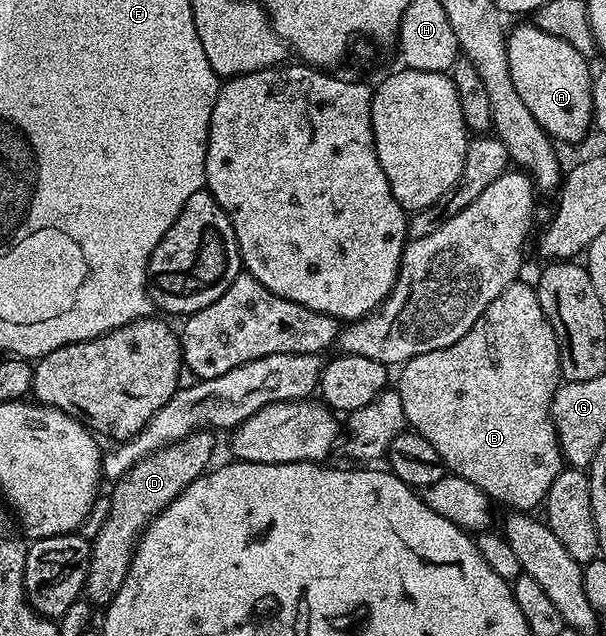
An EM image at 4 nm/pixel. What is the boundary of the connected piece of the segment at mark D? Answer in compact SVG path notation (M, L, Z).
M211 431L190 433L185 439L142 457L128 473L112 484L115 486L111 489L111 502L107 505L108 517L96 531L95 539L90 542L91 557L85 597L92 606L107 606L113 595L121 591L121 583L125 583L135 547L143 530L147 528L148 521L152 521L161 510L169 507L169 503L173 503L173 499L177 499L177 495L181 495L181 491L189 487L189 483L208 472L212 464L211 456L215 453L215 437L216 434Z

